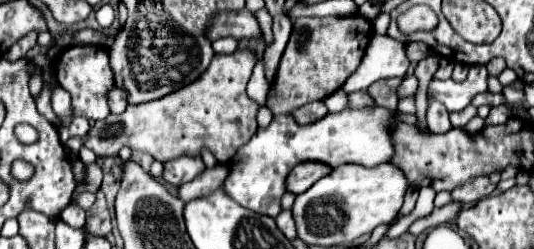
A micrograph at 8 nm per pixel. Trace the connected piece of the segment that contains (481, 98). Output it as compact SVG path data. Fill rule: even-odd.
M482 93L482 95L476 95L472 99L472 105L474 107L480 107L480 105L488 105L488 107L498 107L498 105L504 105L504 95L494 95L494 93Z

